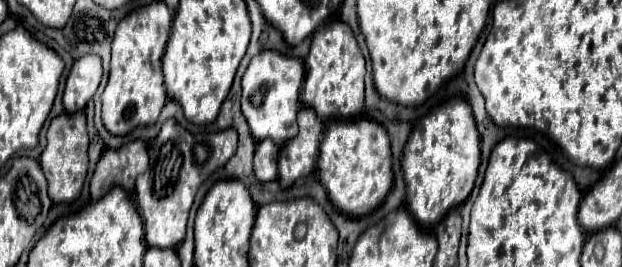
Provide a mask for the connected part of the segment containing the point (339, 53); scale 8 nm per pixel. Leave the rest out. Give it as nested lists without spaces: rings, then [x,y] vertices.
[[[327,21],[313,33],[311,51],[305,59],[305,91],[301,103],[313,107],[321,119],[353,117],[363,111],[365,57],[351,27],[343,21]]]

